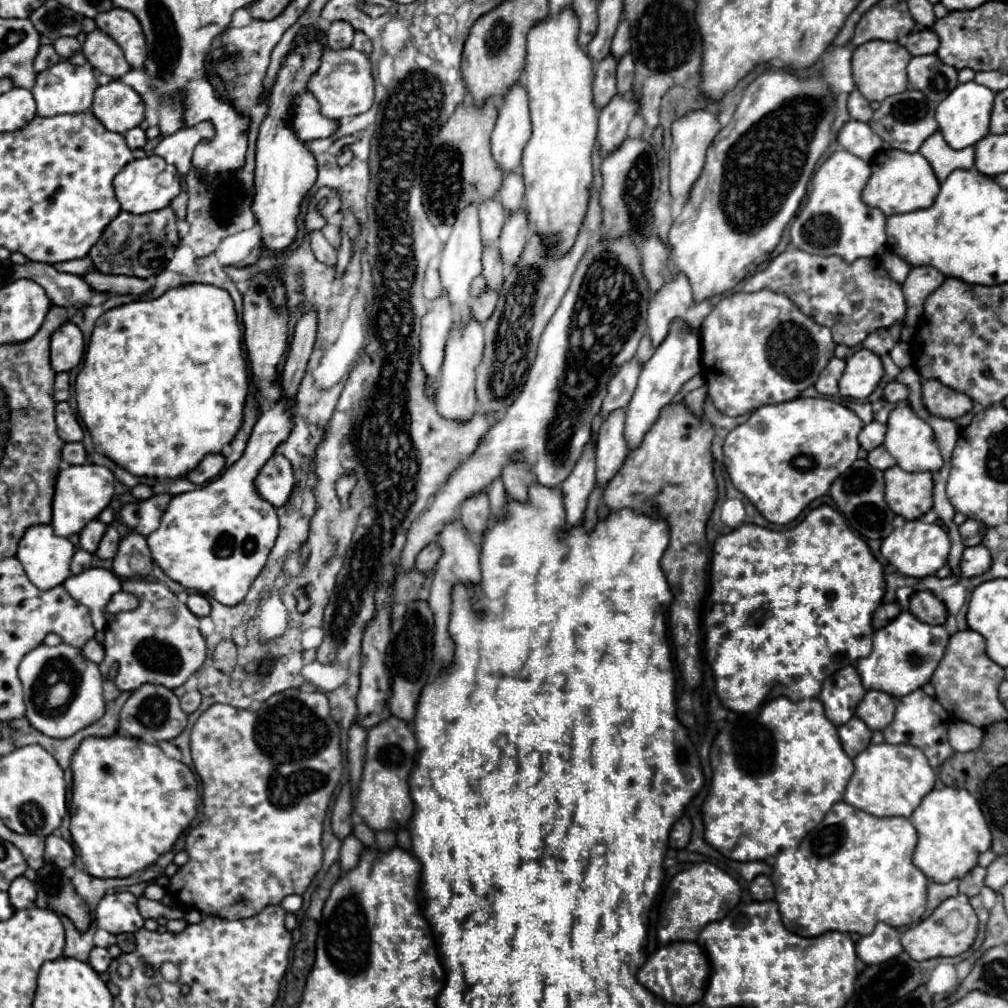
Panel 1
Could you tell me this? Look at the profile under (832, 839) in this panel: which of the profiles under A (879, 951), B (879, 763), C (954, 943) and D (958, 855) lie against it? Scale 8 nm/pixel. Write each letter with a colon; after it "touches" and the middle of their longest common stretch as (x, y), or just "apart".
A: touches (883, 922)
B: touches (873, 814)
C: touches (912, 924)
D: touches (915, 849)

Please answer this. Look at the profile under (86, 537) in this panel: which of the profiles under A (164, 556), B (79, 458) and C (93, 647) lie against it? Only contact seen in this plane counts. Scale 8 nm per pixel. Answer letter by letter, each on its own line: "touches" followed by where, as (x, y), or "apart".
A: apart
B: apart
C: apart

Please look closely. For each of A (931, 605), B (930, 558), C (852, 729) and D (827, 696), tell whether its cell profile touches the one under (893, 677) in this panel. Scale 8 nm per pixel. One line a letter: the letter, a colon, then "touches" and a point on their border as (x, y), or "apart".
A: touches (922, 620)
B: apart
C: apart
D: touches (860, 678)

